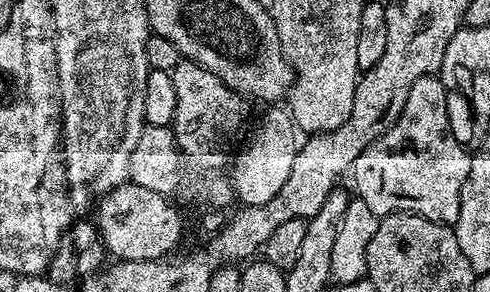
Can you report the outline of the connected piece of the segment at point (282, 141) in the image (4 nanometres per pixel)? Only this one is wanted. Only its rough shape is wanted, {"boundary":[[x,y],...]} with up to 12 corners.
{"boundary":[[270,108],[233,167],[244,206],[281,191],[299,148],[290,112]]}

